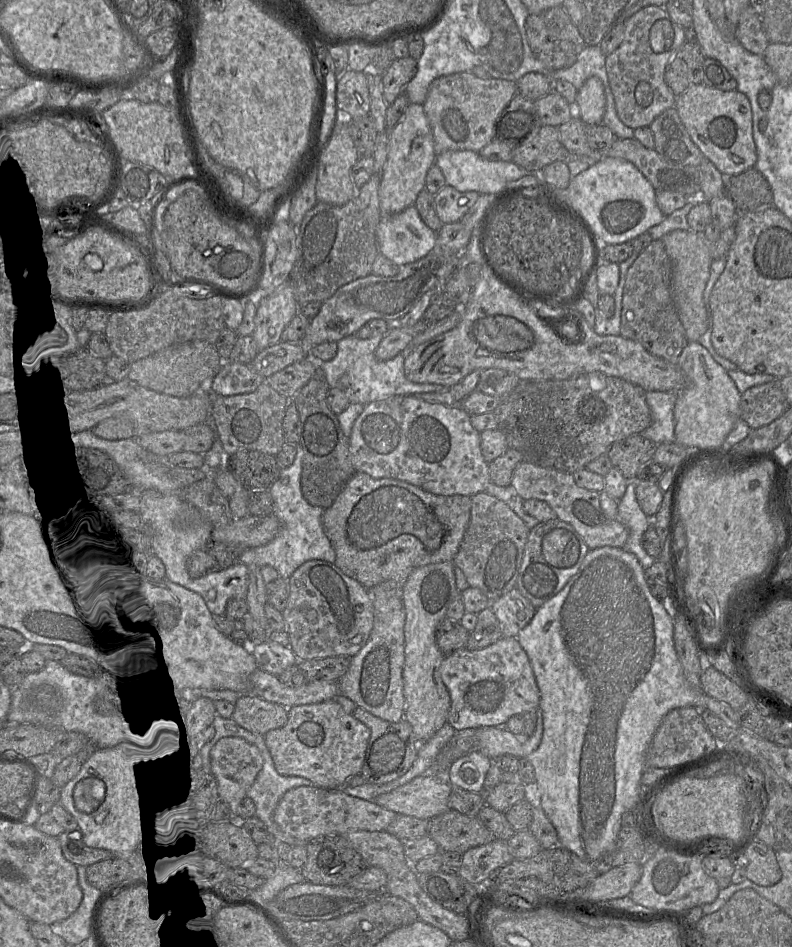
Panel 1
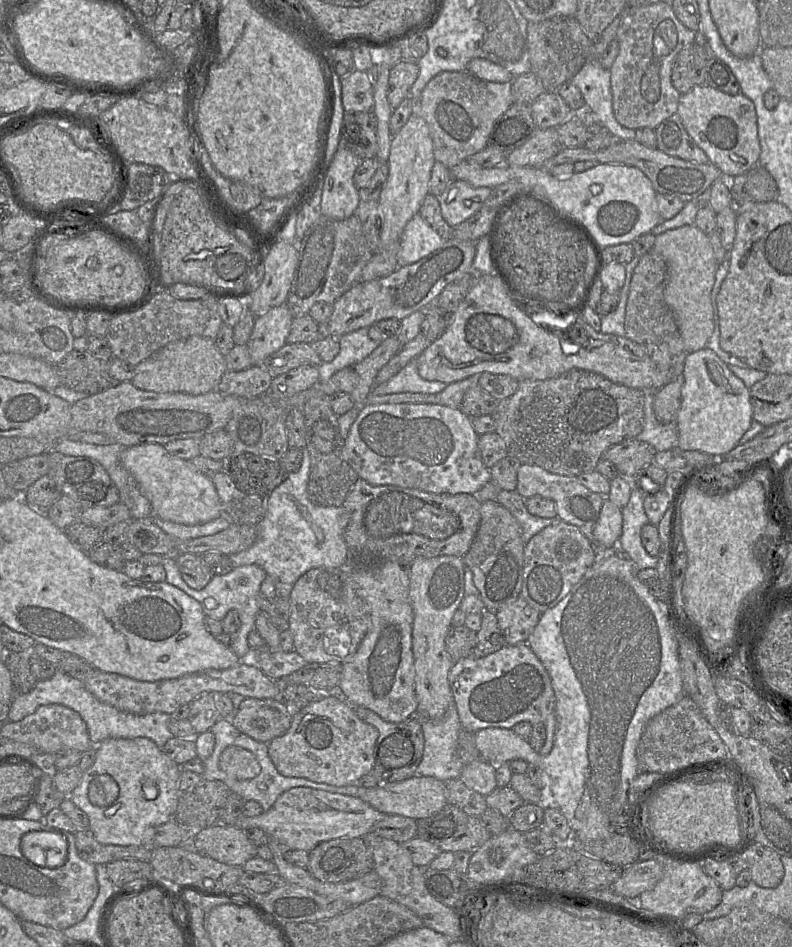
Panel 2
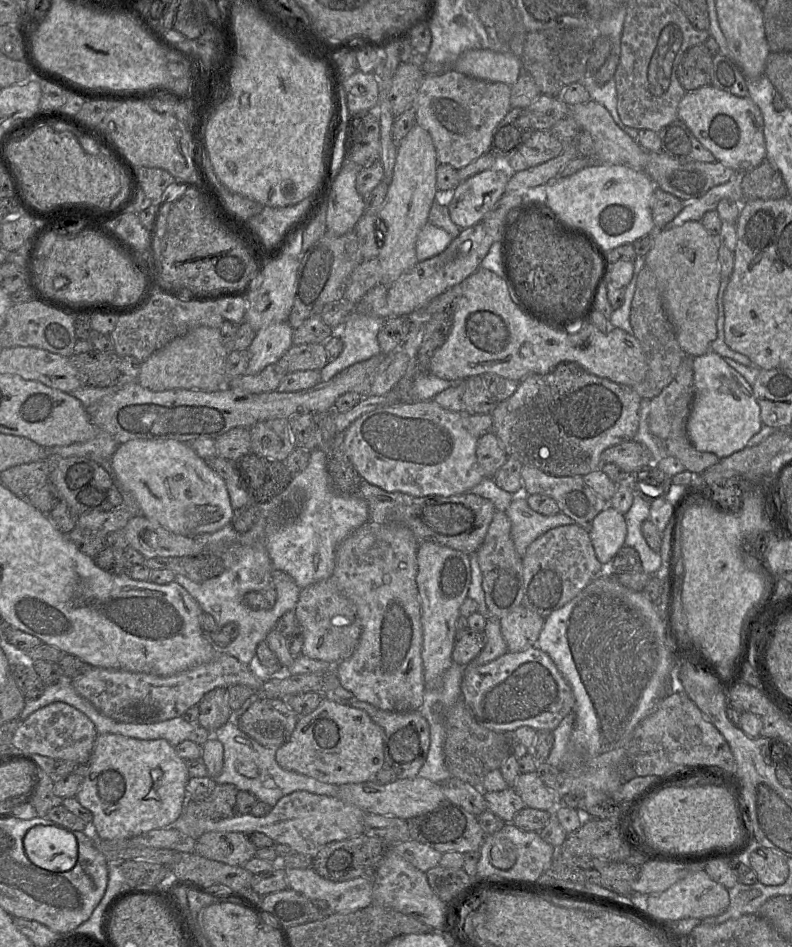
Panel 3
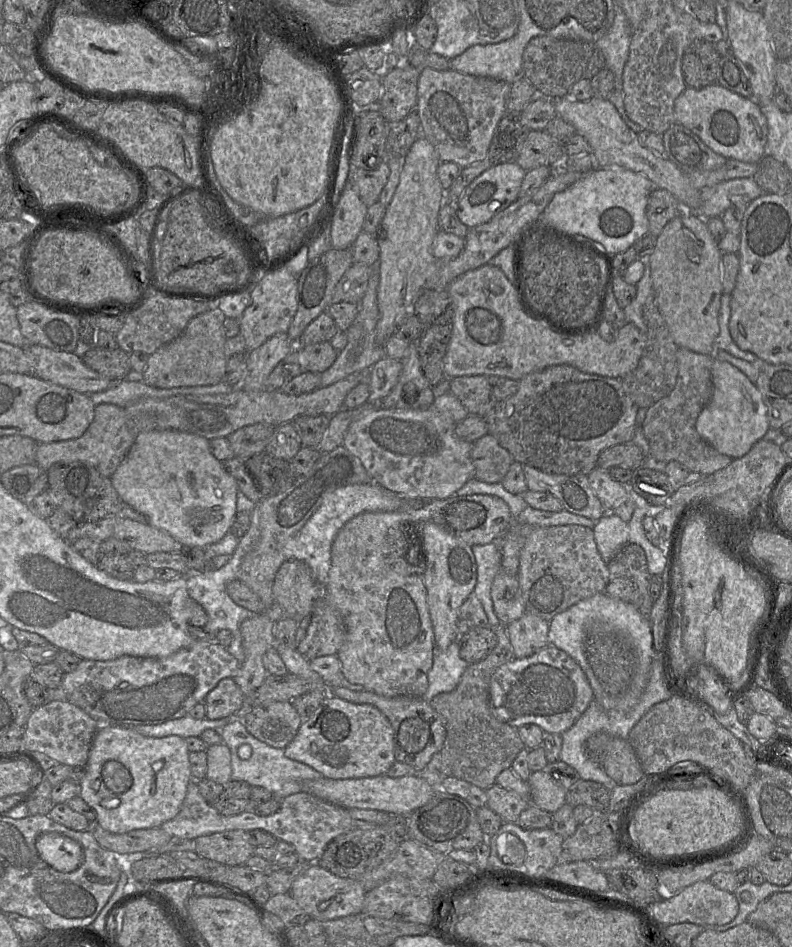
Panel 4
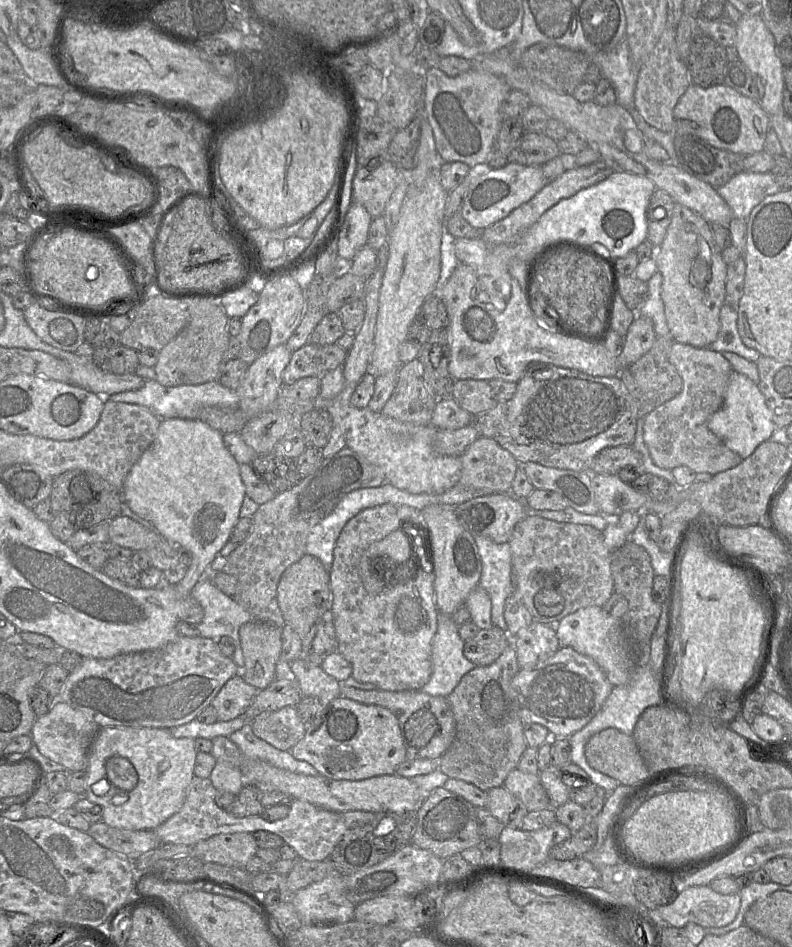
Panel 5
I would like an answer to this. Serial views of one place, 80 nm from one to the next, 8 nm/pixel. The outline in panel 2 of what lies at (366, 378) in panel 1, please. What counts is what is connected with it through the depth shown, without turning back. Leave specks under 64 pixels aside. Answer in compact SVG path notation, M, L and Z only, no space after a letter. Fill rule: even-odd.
M363 327L338 338L340 351L330 362L317 366L320 381L328 381L337 372L357 364L368 357L380 344L368 336L368 328ZM415 360L408 363L395 376L382 384L375 384L371 395L387 395L393 393L438 394L446 383L423 379L417 370Z

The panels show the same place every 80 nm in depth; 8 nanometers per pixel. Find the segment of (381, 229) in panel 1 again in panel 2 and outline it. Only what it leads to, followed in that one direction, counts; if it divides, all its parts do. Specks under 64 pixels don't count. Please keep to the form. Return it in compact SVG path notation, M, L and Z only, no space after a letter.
M415 214L406 224L401 235L398 263L407 265L418 262L439 249L444 240L420 215Z

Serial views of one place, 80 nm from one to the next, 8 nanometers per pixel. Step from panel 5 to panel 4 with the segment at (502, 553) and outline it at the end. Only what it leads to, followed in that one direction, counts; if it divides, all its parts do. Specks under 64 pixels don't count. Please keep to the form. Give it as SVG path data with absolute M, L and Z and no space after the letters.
M499 542L471 547L477 566L477 579L473 595L481 603L489 622L489 627L501 624L493 610L491 585L496 574L502 569L502 551Z

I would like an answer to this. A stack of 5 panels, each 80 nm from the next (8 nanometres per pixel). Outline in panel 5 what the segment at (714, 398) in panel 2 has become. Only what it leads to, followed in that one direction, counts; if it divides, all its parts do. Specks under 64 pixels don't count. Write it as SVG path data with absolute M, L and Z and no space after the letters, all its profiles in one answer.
M736 371L730 375L723 405L711 415L707 426L713 434L743 460L749 457L761 443L770 440L775 430L775 424L772 421L765 397L758 385L744 374Z

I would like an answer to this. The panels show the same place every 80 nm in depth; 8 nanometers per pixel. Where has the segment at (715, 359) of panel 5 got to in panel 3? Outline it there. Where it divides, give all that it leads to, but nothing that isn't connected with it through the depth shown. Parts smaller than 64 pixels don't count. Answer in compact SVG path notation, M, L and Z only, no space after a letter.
M686 356L673 381L659 395L650 400L648 426L650 433L663 445L667 456L677 458L684 465L685 470L698 476L718 463L720 458L713 453L696 450L687 436L687 421L694 396L693 358Z

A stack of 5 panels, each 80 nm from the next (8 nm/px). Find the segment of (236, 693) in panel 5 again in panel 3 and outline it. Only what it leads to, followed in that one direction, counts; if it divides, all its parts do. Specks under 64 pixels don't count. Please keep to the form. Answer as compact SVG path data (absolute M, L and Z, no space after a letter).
M216 688L203 696L198 703L198 724L214 733L220 726L233 719L233 710L227 700L227 688Z

